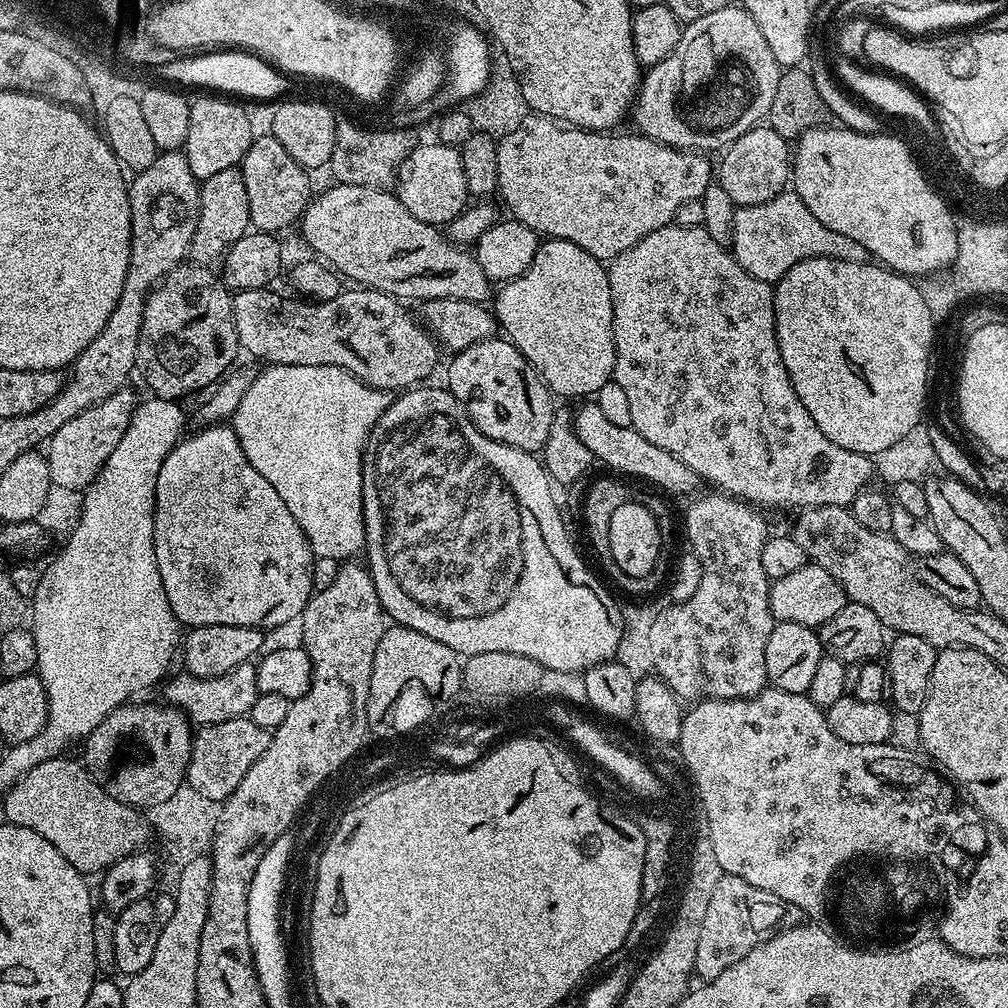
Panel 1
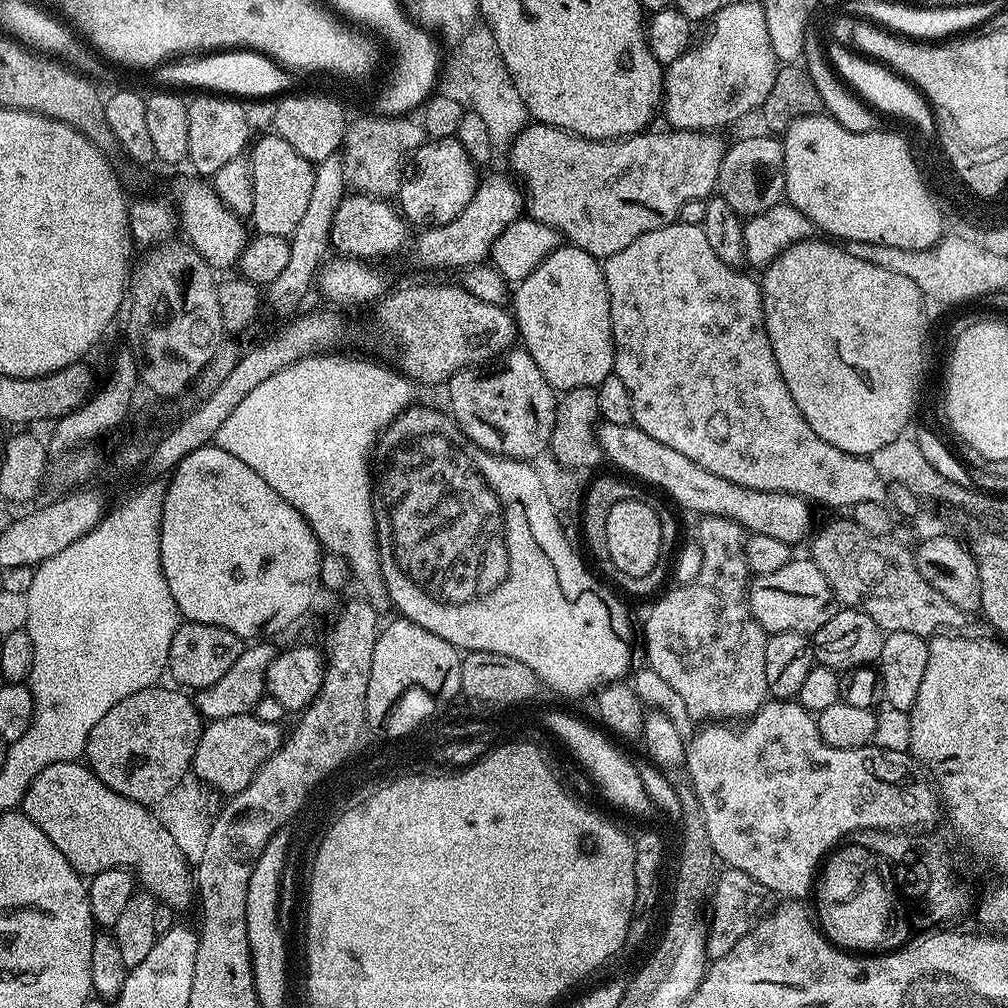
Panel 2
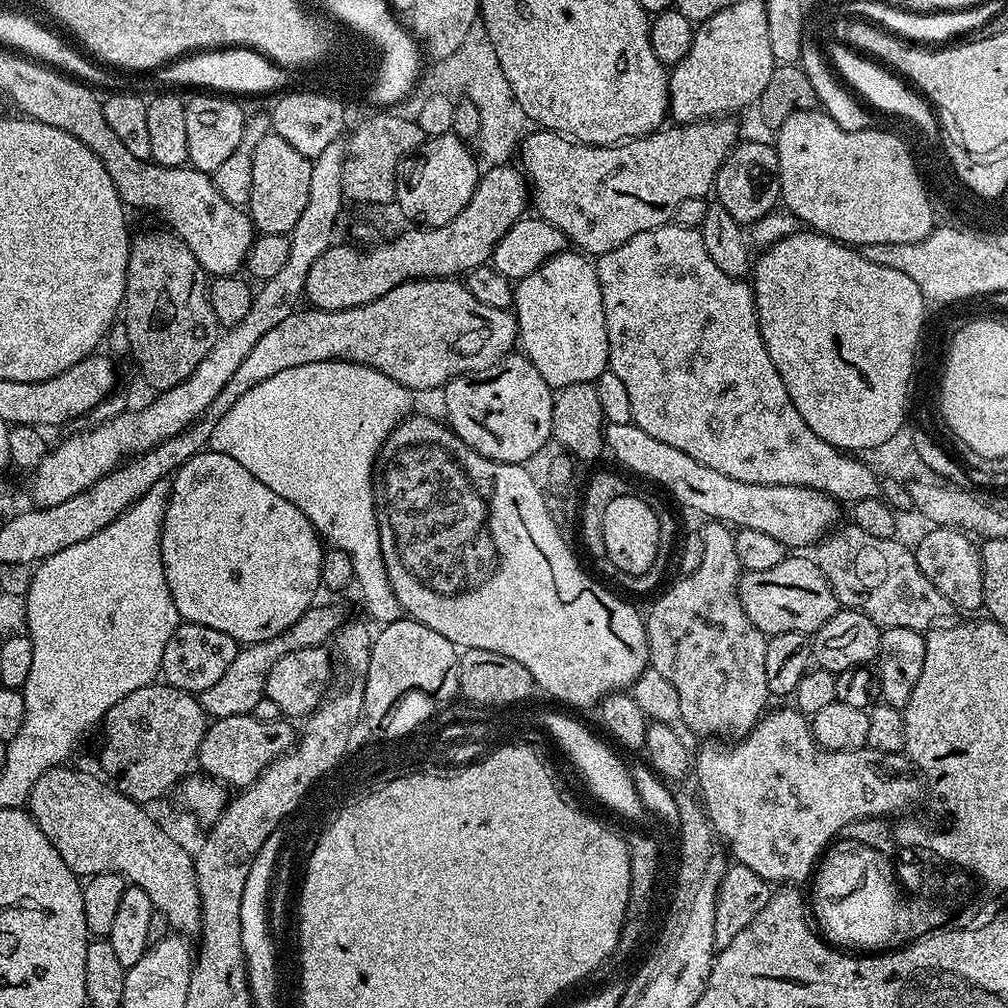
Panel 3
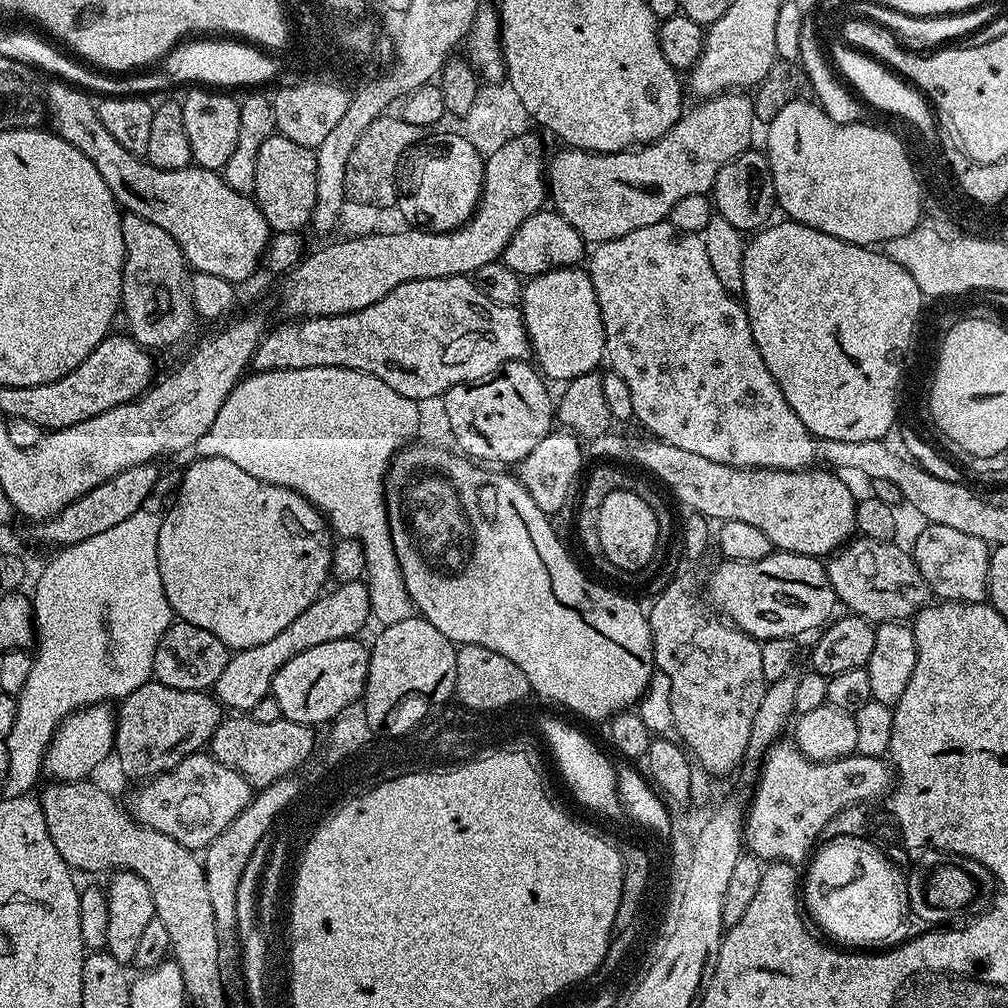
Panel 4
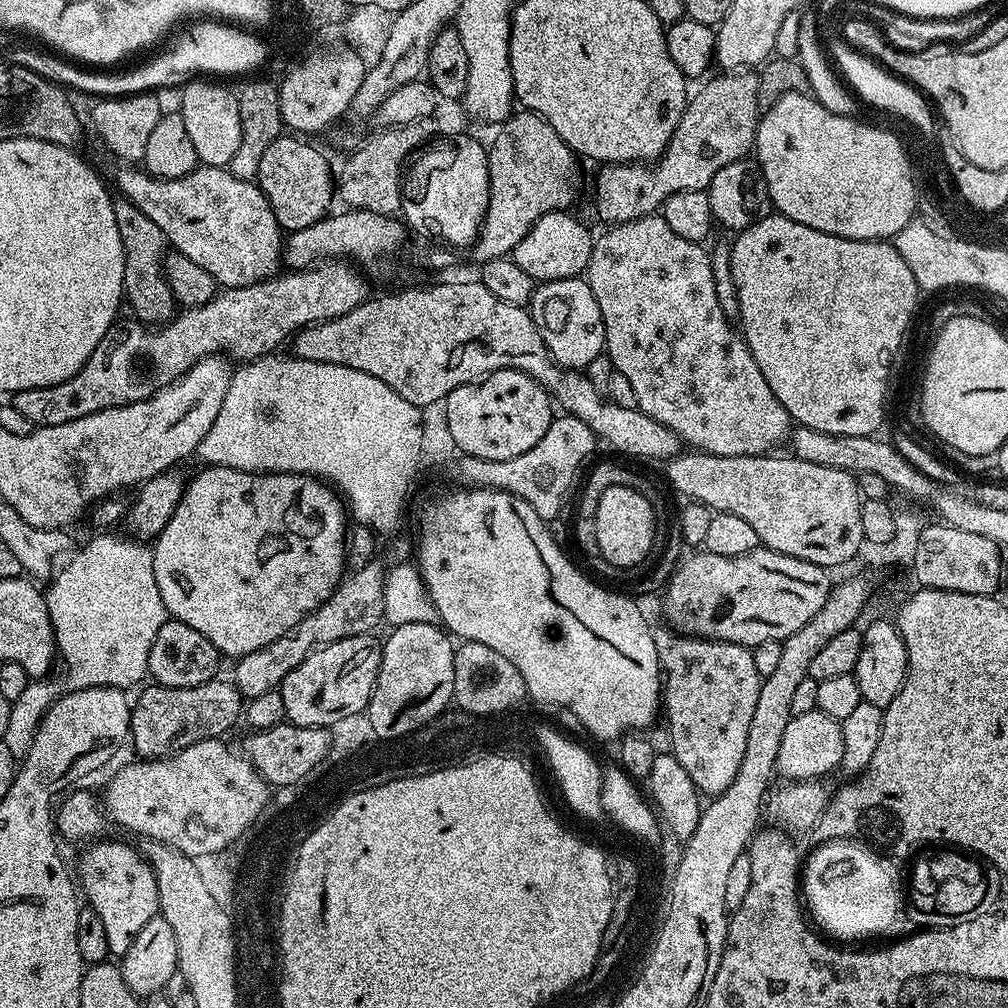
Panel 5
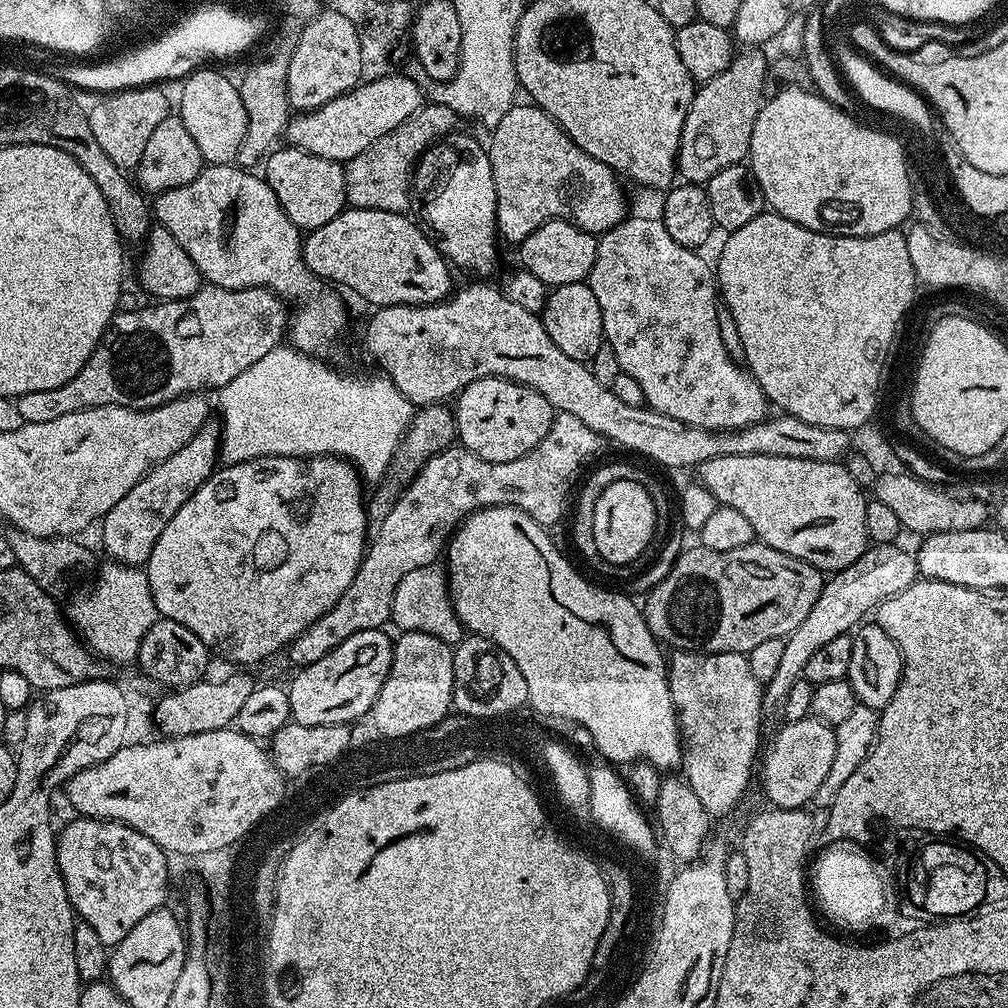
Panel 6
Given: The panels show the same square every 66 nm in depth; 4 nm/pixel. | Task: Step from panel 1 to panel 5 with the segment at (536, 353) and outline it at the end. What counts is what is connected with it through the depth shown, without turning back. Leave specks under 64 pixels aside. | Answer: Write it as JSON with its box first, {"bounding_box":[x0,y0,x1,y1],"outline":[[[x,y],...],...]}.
{"bounding_box":[530,276,604,370],"outline":[[[575,276],[561,280],[546,280],[535,285],[530,305],[532,320],[538,326],[538,334],[542,334],[542,342],[550,350],[553,360],[565,370],[584,370],[594,358],[604,351],[604,323],[602,310],[598,310],[598,301],[594,298],[594,290],[590,290],[587,279]]]}

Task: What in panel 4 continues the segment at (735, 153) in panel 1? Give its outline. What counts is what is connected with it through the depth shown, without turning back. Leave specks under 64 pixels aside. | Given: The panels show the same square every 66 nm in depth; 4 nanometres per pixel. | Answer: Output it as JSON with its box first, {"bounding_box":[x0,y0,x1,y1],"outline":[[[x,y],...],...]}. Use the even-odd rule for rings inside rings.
{"bounding_box":[710,150,777,234],"outline":[[[749,150],[734,158],[722,170],[718,170],[716,181],[712,184],[710,193],[714,201],[715,211],[730,226],[734,226],[745,234],[755,233],[765,227],[773,219],[772,208],[777,207],[774,178],[770,170],[770,162],[763,151]],[[772,216],[772,217],[771,217]]]}

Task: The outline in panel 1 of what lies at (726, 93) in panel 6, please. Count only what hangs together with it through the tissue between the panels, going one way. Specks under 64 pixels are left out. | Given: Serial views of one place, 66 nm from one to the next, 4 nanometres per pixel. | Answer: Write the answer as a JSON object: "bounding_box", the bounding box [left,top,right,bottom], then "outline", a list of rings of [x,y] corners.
{"bounding_box":[498,114,714,262],"outline":[[[530,114],[514,130],[499,137],[498,196],[512,211],[511,219],[530,226],[541,237],[569,240],[596,260],[611,262],[646,234],[667,228],[675,221],[682,202],[699,200],[713,183],[714,164],[707,155],[659,144],[649,136],[612,135],[616,134],[565,126],[550,116]]]}

